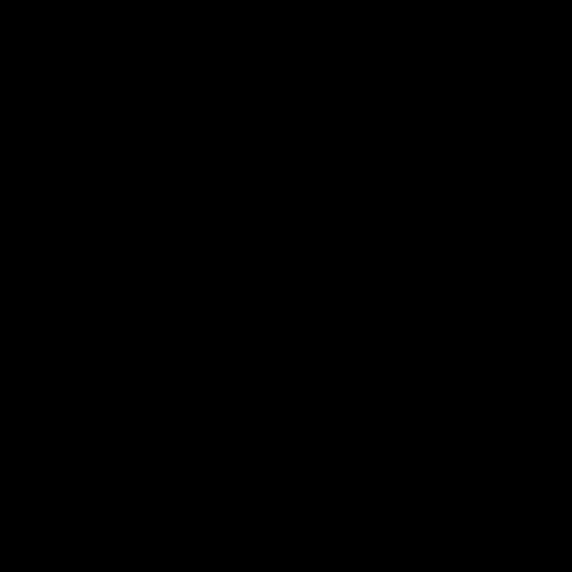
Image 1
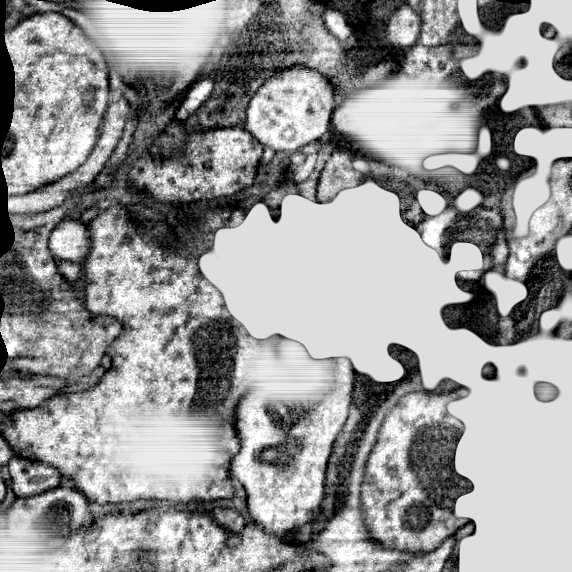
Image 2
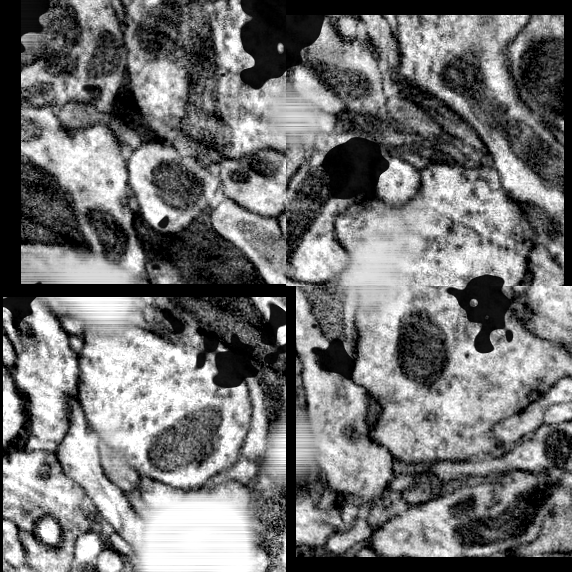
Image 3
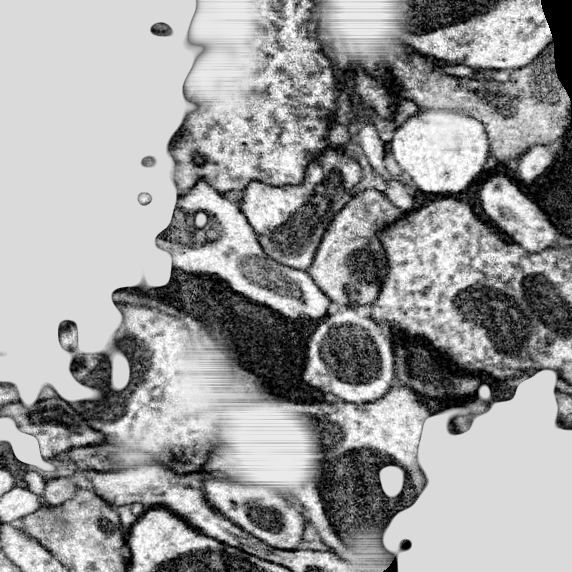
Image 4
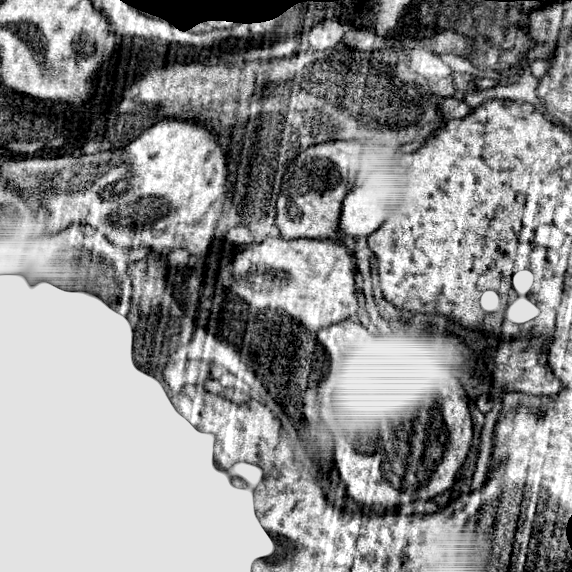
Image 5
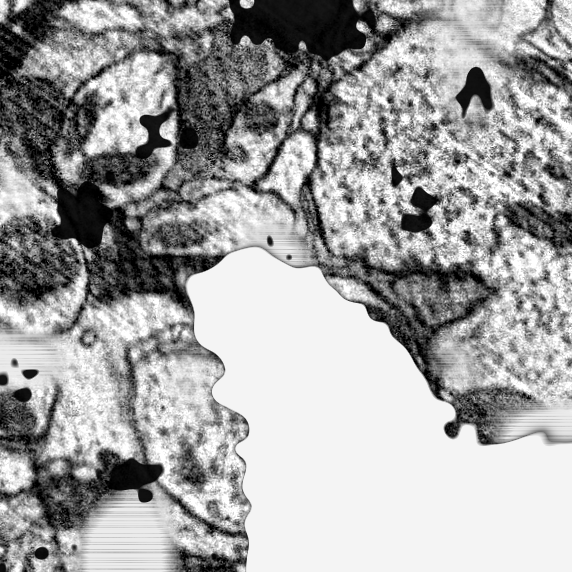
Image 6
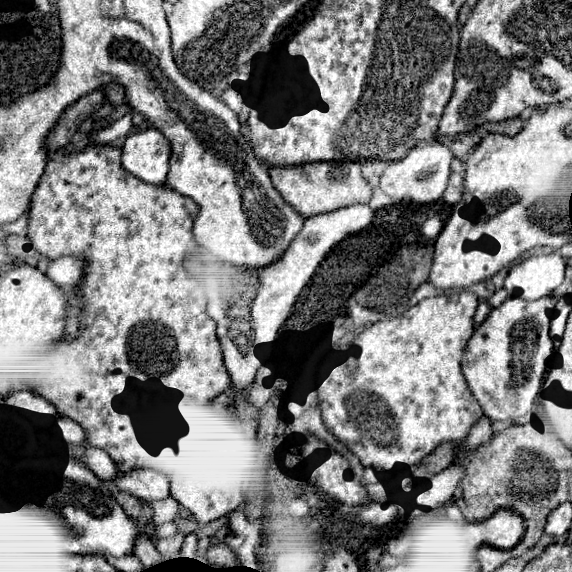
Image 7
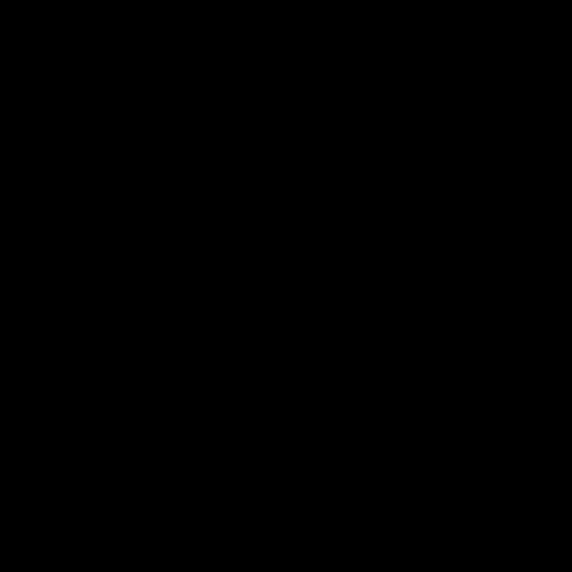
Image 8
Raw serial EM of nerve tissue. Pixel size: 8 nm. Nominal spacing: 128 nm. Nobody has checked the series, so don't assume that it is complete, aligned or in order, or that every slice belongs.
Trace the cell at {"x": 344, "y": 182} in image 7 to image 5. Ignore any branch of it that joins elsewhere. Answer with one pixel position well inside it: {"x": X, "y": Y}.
{"x": 309, "y": 204}

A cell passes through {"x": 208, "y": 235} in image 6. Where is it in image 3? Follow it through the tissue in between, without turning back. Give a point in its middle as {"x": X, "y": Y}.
{"x": 298, "y": 242}

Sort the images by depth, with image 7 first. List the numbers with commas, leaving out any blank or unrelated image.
7, 3, 4, 2, 5, 6

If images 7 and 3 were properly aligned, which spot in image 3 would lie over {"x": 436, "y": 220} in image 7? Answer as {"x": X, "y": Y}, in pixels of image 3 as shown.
{"x": 144, "y": 227}

